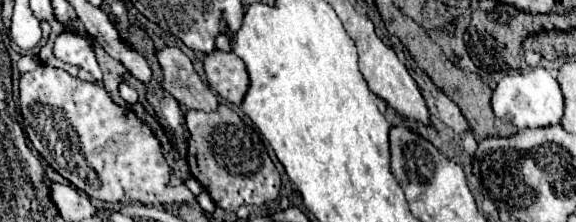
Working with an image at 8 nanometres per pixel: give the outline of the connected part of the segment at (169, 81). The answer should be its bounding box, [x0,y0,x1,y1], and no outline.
[157,47,219,111]

